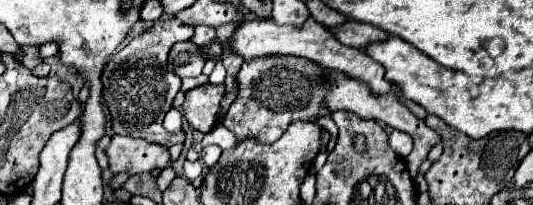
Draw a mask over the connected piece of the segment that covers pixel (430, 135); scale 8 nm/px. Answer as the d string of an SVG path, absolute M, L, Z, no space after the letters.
M333 73L333 85L331 85L331 91L327 93L325 97L325 105L331 109L331 111L337 111L337 109L345 109L345 111L351 111L363 119L373 119L373 121L379 121L379 123L385 123L397 131L403 131L407 135L413 137L413 151L409 153L407 157L407 169L409 169L409 175L411 175L411 181L417 177L417 171L419 171L419 165L427 159L427 153L433 145L437 145L441 141L439 133L435 133L431 127L425 125L423 119L415 117L399 99L395 99L393 95L383 95L383 97L375 97L371 95L371 91L367 89L365 83L359 83L351 77L345 77L343 73Z

